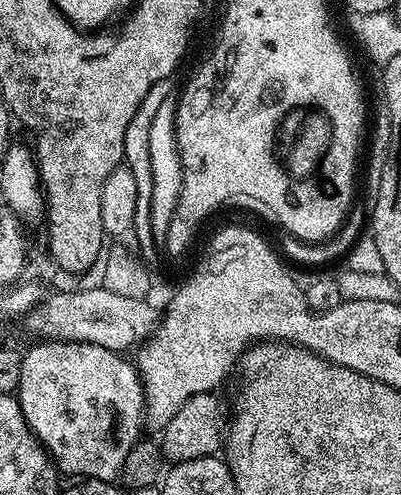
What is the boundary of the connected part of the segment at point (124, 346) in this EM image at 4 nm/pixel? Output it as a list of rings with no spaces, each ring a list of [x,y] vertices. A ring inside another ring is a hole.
[[[94,285],[90,291],[65,291],[48,299],[49,296],[23,319],[23,323],[38,331],[41,337],[56,337],[72,343],[94,343],[103,349],[129,353],[125,351],[140,348],[159,326],[159,311],[149,301],[119,297],[119,293],[111,293],[111,289],[100,285]]]

